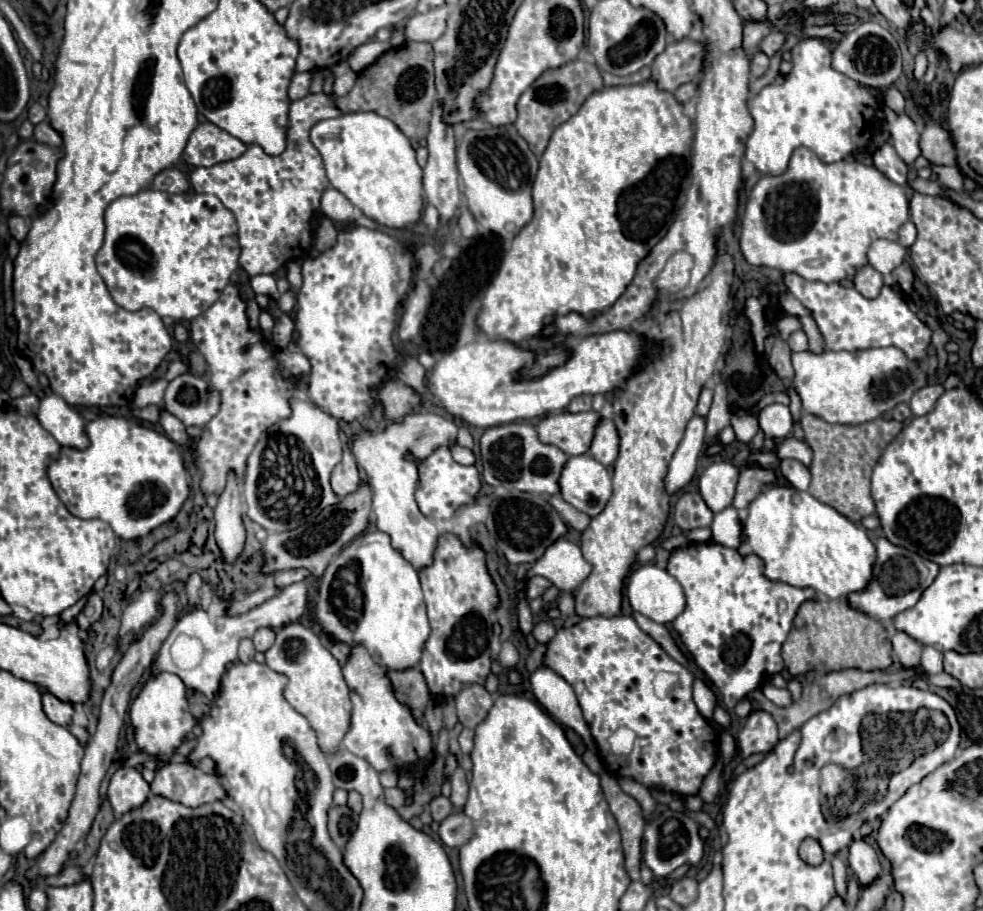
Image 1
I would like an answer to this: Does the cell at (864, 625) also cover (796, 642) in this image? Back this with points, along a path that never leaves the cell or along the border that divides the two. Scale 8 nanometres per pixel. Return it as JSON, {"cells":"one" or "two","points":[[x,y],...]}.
{"cells":"one","points":[[803,637]]}

